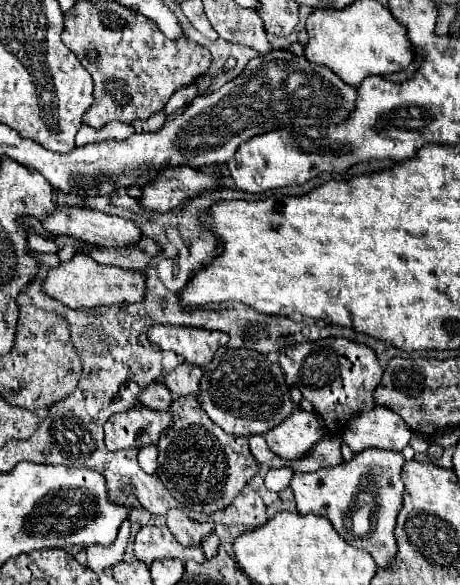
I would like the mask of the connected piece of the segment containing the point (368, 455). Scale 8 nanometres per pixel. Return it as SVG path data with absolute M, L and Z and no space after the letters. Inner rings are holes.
M364 449L354 455L352 461L340 463L336 467L328 469L318 469L314 473L296 473L290 481L290 489L294 491L296 497L296 507L298 513L314 513L320 517L326 517L334 529L344 537L346 543L354 545L356 549L368 551L372 559L376 561L378 569L390 567L392 561L396 559L396 539L394 539L394 525L396 525L396 515L402 507L402 493L404 493L404 483L402 483L402 465L404 457L398 451L386 451L386 449ZM366 481L372 481L374 495L376 495L376 517L372 519L372 527L366 535L358 535L354 531L354 523L348 517L350 507L356 501L358 491L366 489Z

